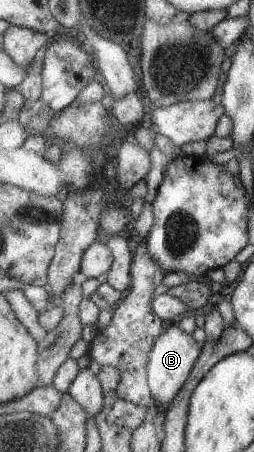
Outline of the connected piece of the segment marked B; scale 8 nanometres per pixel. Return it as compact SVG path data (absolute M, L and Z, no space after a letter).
M176 321L156 338L156 343L150 350L150 354L148 354L149 362L147 367L148 386L152 392L155 408L165 409L168 404L172 404L178 390L188 380L188 376L196 360L200 357L202 349L203 347L194 340L192 334L186 334L186 332L180 330Z

